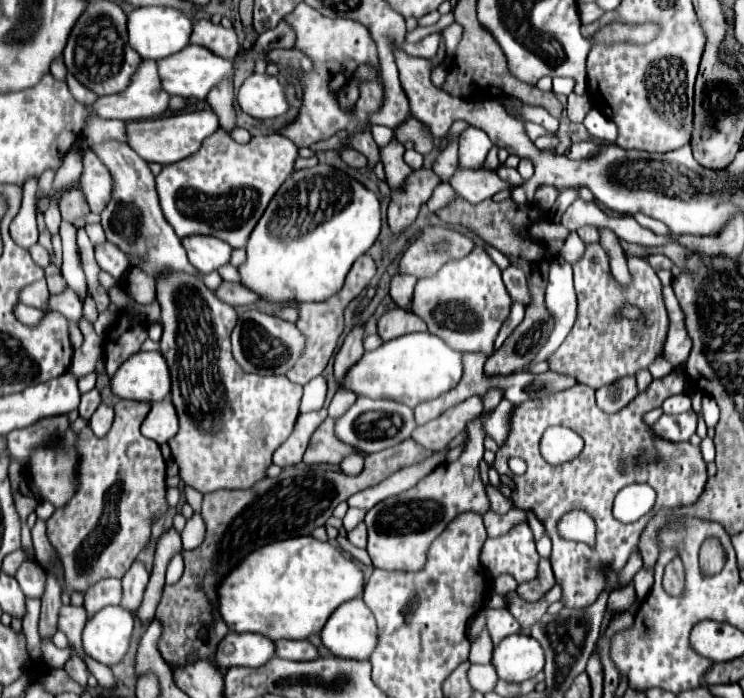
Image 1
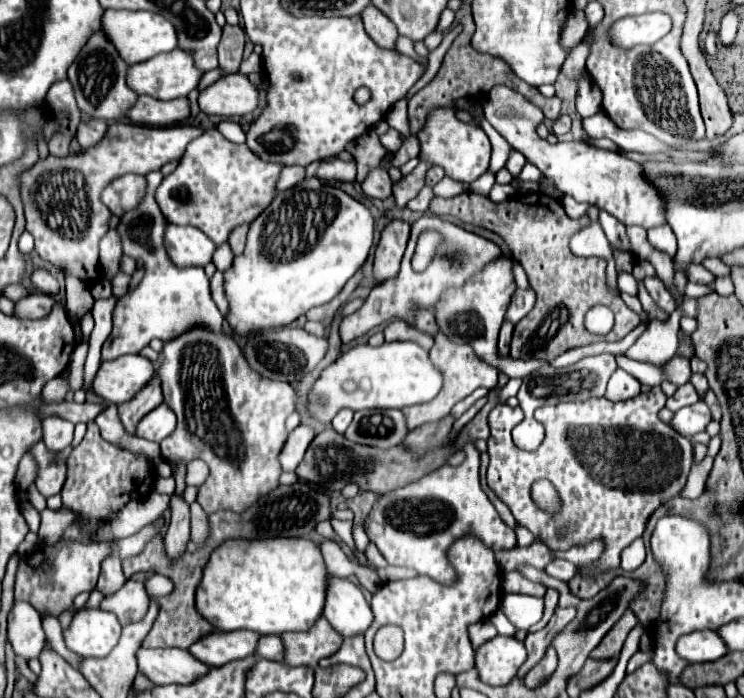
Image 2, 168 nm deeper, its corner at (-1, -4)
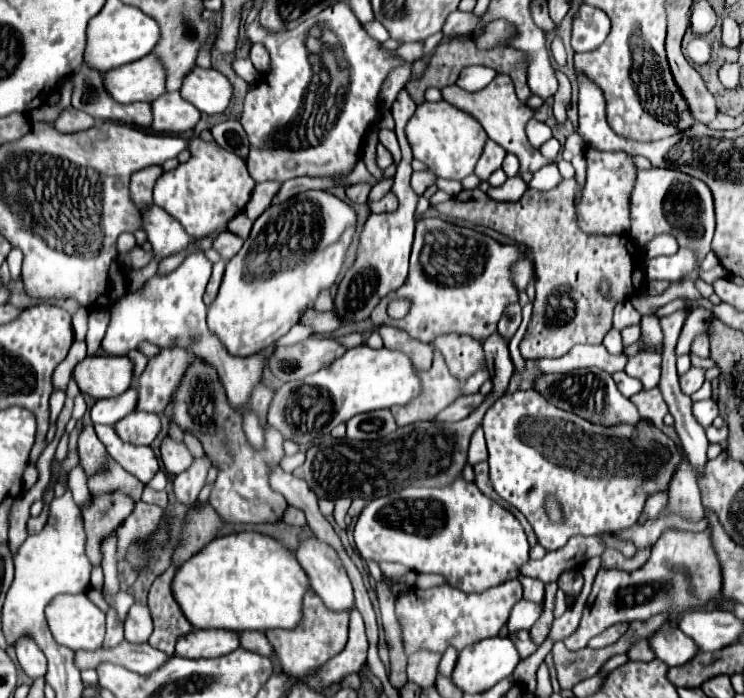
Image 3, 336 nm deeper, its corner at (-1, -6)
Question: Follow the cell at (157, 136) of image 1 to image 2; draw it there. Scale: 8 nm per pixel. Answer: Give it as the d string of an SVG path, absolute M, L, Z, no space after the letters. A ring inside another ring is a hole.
M125 121L111 123L107 137L91 149L69 153L67 157L39 159L31 169L19 175L19 195L23 197L23 211L27 231L35 237L35 251L65 275L73 275L85 283L99 279L99 241L109 231L111 211L103 205L101 193L115 179L125 173L149 173L161 169L173 159L181 159L185 147L203 133L199 127L145 127Z

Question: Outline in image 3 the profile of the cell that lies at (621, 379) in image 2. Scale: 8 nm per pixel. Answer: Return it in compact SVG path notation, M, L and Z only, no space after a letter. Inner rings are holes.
M625 371L613 373L613 379L615 379L619 391L621 391L625 397L631 397L631 395L635 395L635 393L639 393L639 391L643 389L643 383L641 383L639 379L635 379L635 377L629 377Z

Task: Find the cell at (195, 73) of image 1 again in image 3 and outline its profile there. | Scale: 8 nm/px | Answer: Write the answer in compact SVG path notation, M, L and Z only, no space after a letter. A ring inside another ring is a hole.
M147 55L127 67L107 71L107 91L119 99L119 103L131 101L155 101L167 93L167 73L157 55Z

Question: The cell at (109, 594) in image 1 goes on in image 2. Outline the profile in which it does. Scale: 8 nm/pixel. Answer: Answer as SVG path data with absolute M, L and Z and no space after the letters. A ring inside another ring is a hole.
M113 545L113 553L109 557L105 557L105 561L101 565L101 575L99 575L97 587L103 591L103 595L107 595L107 593L115 593L125 581L127 579L121 571L121 559L117 553L117 545Z

